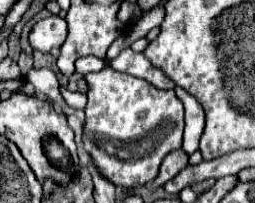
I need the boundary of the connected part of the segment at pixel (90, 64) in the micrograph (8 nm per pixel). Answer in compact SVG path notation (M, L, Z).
M81 57L75 65L77 65L77 73L87 75L91 71L101 71L105 67L105 61L101 61L97 57Z

